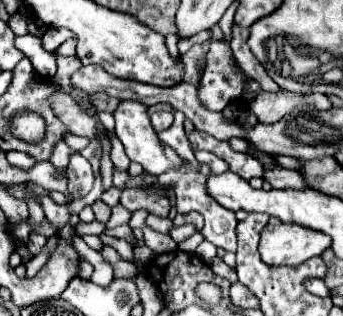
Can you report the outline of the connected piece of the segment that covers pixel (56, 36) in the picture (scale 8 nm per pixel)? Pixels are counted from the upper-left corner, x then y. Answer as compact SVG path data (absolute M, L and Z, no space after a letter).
M55 29L55 31L47 31L45 35L43 35L43 47L47 49L47 51L55 51L65 39L69 39L69 37L75 37L73 33L69 33L67 29Z

